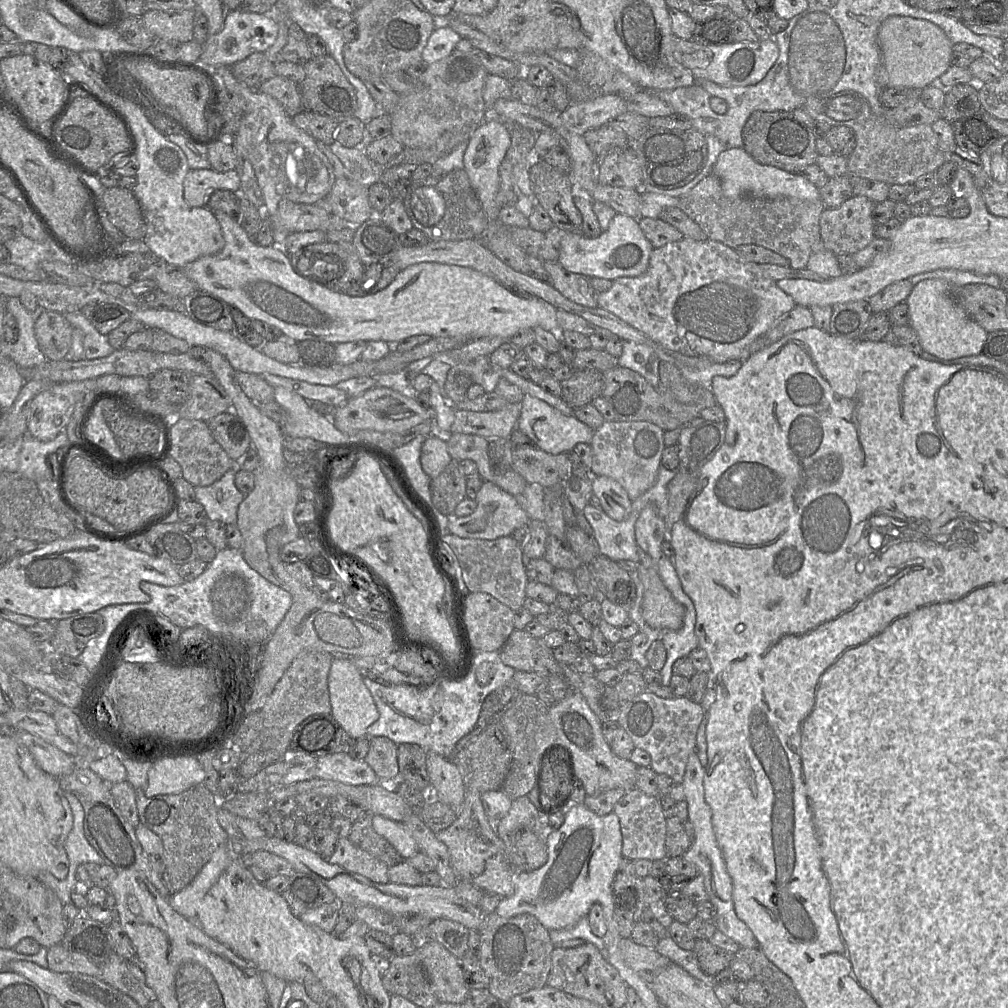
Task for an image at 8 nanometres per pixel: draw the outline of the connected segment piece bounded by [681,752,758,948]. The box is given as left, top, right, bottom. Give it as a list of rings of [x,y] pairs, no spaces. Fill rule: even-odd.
[[[694,752],[688,759],[682,781],[689,815],[688,821],[684,822],[684,824],[691,823],[693,828],[693,837],[690,848],[684,853],[681,859],[693,863],[697,867],[699,874],[703,876],[708,900],[716,909],[717,929],[738,943],[741,948],[755,948],[758,947],[758,942],[754,934],[748,926],[737,917],[734,909],[733,883],[727,871],[725,860],[714,831],[712,823],[712,809],[706,802],[704,777],[705,767],[701,764],[697,752]]]

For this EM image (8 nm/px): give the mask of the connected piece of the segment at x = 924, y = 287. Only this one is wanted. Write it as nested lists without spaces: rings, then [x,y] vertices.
[[[926,279],[914,285],[905,300],[909,325],[916,331],[922,349],[942,360],[953,360],[982,353],[987,339],[984,328],[969,318],[955,299],[955,289],[942,279]]]

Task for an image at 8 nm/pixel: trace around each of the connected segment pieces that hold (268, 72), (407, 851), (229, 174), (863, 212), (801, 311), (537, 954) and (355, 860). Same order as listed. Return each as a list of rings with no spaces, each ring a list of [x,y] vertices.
[[[255,52],[231,65],[233,78],[250,88],[259,88],[268,79],[276,76],[275,63],[263,52]]]
[[[372,815],[371,821],[374,831],[385,838],[404,860],[419,852],[414,838],[402,822],[380,815]]]
[[[190,168],[183,182],[184,199],[191,207],[207,206],[211,195],[219,189],[240,191],[241,179],[235,169],[219,172],[213,168]]]
[[[853,195],[837,208],[825,208],[819,218],[820,238],[834,254],[854,254],[873,240],[875,203]]]
[[[796,305],[791,311],[783,314],[773,322],[771,327],[757,337],[742,353],[741,362],[752,354],[765,349],[787,334],[815,326],[809,307]]]
[[[493,913],[485,915],[480,933],[480,965],[489,978],[489,993],[508,1002],[512,997],[547,984],[551,970],[552,952],[555,948],[550,938],[550,931],[539,920],[528,913],[504,918]]]
[[[339,838],[332,856],[327,859],[351,872],[359,874],[374,883],[387,884],[389,867],[382,861],[355,846],[349,838]]]

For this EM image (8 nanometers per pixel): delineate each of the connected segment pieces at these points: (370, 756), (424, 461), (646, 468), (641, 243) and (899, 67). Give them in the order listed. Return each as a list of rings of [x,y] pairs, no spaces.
[[[387,737],[369,738],[369,750],[364,761],[373,769],[381,783],[389,783],[399,774],[397,745]]]
[[[437,432],[429,435],[421,448],[421,466],[429,478],[437,477],[451,461],[446,437]]]
[[[605,421],[594,431],[590,447],[592,464],[590,475],[607,476],[616,480],[627,492],[631,501],[635,500],[656,482],[664,444],[664,431],[647,421]]]
[[[617,213],[608,229],[597,238],[588,238],[581,232],[566,232],[560,243],[557,261],[569,272],[613,281],[619,277],[642,275],[648,268],[652,250],[653,247],[644,236],[638,219]]]
[[[907,16],[886,18],[879,30],[877,43],[882,65],[879,84],[882,88],[924,89],[937,84],[939,77],[951,66],[953,43],[936,24]]]

